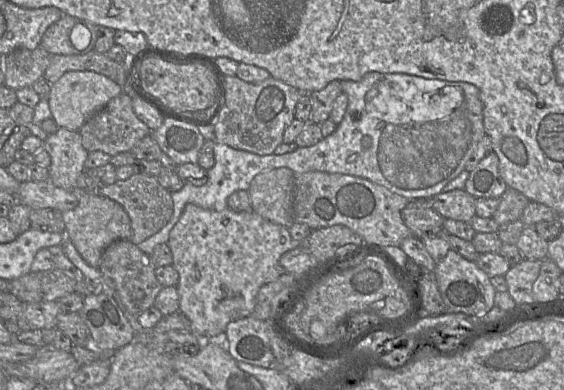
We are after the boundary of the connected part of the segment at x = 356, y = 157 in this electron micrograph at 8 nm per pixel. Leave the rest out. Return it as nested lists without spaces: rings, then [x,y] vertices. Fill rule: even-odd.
[[[370,72],[359,81],[342,80],[340,84],[348,96],[348,106],[332,134],[312,146],[298,147],[281,155],[258,155],[216,143],[215,164],[207,171],[207,182],[202,186],[185,183],[180,190],[171,193],[173,215],[170,221],[138,247],[151,254],[158,245],[168,243],[170,231],[187,204],[209,210],[226,208],[232,193],[248,191],[257,174],[274,168],[287,167],[295,174],[322,171],[352,175],[384,186],[408,200],[432,198],[465,170],[477,144],[486,135],[480,93],[471,83]],[[353,112],[360,112],[358,120],[353,119]]]

